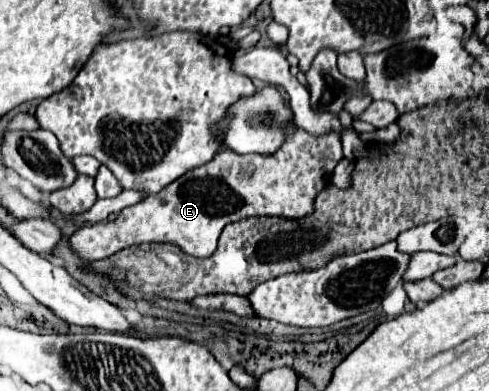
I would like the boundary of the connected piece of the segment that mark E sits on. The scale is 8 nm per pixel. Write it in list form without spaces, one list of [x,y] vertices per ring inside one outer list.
[[[294,124],[294,134],[274,154],[234,154],[232,150],[220,150],[208,164],[186,172],[158,194],[150,194],[142,202],[124,208],[114,222],[78,228],[68,242],[84,262],[108,258],[122,248],[144,242],[168,242],[190,256],[210,258],[222,228],[230,222],[250,216],[308,216],[316,194],[330,182],[328,178],[342,156],[338,134],[312,136]]]

